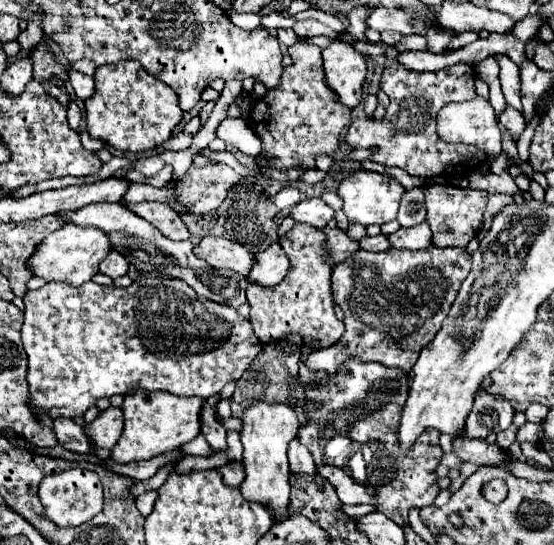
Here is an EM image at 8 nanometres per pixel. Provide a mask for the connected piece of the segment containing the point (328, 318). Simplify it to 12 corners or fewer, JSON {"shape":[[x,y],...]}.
{"shape":[[308,224],[280,238],[292,262],[274,288],[248,286],[262,344],[300,334],[302,362],[344,332],[332,262]]}

